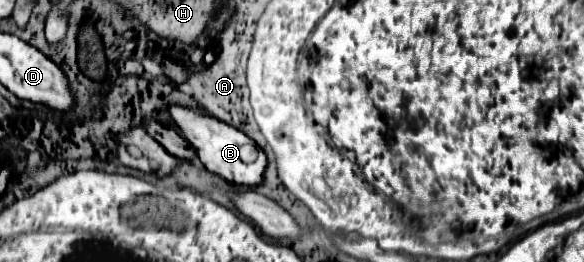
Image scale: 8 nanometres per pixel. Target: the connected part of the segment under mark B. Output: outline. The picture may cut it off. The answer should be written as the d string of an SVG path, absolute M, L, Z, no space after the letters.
M169 107L169 115L173 123L183 131L185 139L195 147L197 157L205 165L207 171L223 177L227 183L237 187L259 187L265 181L265 169L267 169L267 155L255 141L251 141L245 133L239 129L193 109L187 107Z

